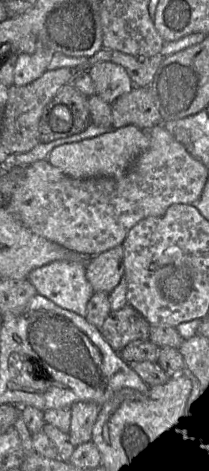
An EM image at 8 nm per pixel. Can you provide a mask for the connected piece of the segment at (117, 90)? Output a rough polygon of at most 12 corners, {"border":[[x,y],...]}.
{"border":[[98,62],[88,72],[109,104],[134,87],[126,69]]}

